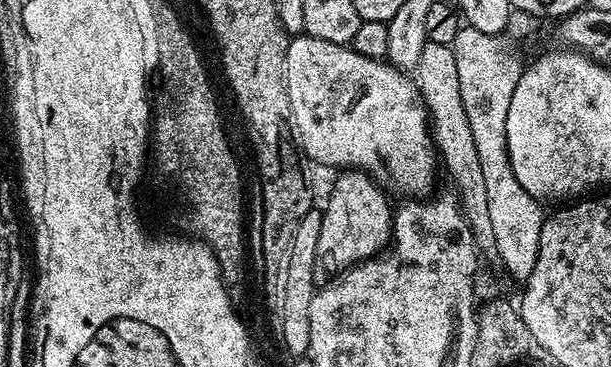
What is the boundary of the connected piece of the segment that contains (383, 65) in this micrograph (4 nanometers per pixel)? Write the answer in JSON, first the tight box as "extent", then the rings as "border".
{"extent":[287,35,437,195],"border":[[[295,35],[287,42],[287,94],[291,104],[291,120],[294,132],[297,134],[298,144],[313,160],[320,161],[323,165],[340,165],[338,168],[343,171],[366,171],[387,191],[391,191],[391,188],[396,185],[401,192],[407,193],[403,195],[427,195],[432,192],[430,189],[431,184],[435,181],[437,144],[429,124],[427,103],[419,93],[418,84],[404,70],[396,69],[394,65],[386,60],[374,61],[369,59],[365,55],[361,55],[357,50],[352,49],[350,45],[325,43],[325,39]]]}

